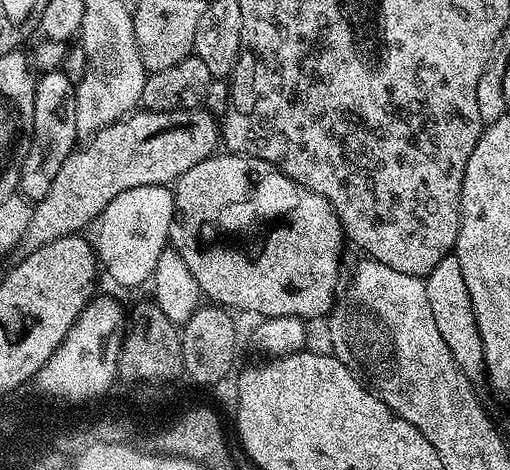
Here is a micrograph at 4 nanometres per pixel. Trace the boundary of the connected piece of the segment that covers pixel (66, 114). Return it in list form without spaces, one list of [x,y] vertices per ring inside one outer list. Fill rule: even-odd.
[[[62,70],[45,71],[36,82],[36,121],[30,134],[30,147],[20,171],[19,191],[27,200],[35,202],[50,194],[54,178],[58,178],[58,170],[62,170],[62,162],[66,162],[77,144],[76,85]]]

